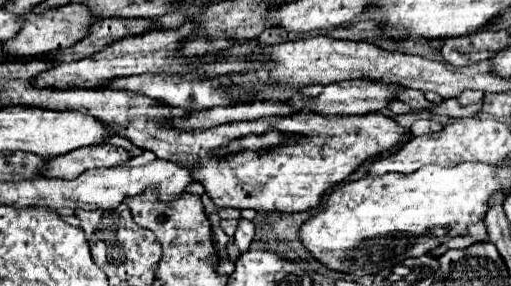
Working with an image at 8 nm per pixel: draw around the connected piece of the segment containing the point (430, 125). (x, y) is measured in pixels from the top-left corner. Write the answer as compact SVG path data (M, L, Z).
M420 118L420 120L416 120L416 122L410 126L408 134L416 138L416 136L432 134L432 132L438 132L438 130L442 130L442 124L438 124L438 120L434 120L434 118Z

